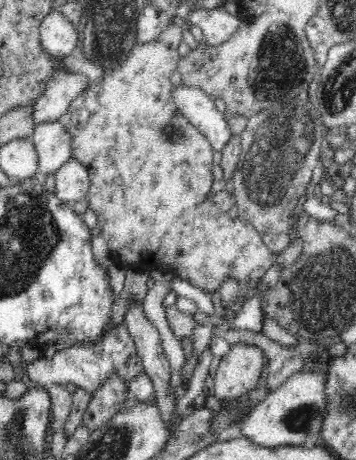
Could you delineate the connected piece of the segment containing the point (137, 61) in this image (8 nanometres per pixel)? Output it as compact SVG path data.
M173 17L170 20L170 25L160 33L156 40L144 45L137 44L134 46L134 50L128 54L128 58L124 59L122 63L117 67L106 69L102 82L93 84L92 88L86 89L70 103L70 108L61 116L60 121L66 127L67 132L72 134L72 158L87 168L90 184L86 200L88 206L98 216L97 225L102 230L102 238L108 242L110 250L120 256L120 260L124 264L134 260L134 264L138 264L139 271L148 271L149 274L152 274L154 270L161 270L162 274L176 274L178 278L186 279L192 286L201 288L206 293L219 290L226 278L233 278L233 280L237 280L237 284L247 288L259 282L261 277L265 275L265 272L272 265L274 253L270 251L269 246L262 240L252 223L244 220L241 216L233 218L228 211L218 208L218 205L213 202L213 198L210 198L213 183L212 154L214 154L214 150L210 141L194 125L187 122L186 117L180 112L171 97L170 75L177 69L178 58L181 58L177 49L182 41L183 28L184 25Z

